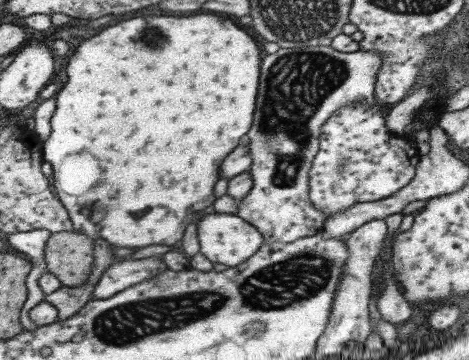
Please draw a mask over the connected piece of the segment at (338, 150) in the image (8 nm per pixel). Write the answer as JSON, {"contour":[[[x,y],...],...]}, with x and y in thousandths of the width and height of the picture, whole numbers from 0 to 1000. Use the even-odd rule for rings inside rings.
{"contour":[[[740,289],[687,358],[682,422],[661,475],[661,550],[708,600],[759,564],[804,558],[868,514],[893,453],[887,394],[838,375],[804,289]]]}

